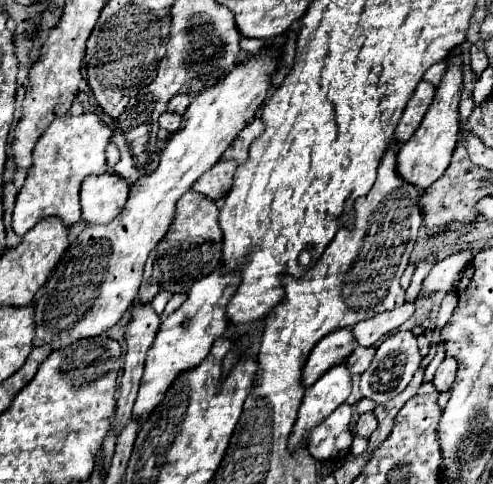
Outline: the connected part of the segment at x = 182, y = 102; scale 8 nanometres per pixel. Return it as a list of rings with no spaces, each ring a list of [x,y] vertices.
[[[176,95],[172,101],[168,101],[168,111],[184,115],[184,111],[186,111],[188,105],[190,105],[190,97],[188,95]]]

